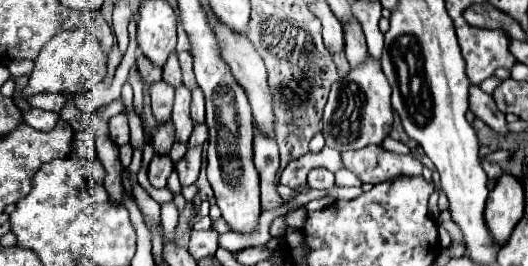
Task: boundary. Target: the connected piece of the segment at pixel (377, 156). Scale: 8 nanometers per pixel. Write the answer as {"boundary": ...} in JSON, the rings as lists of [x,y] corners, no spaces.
{"boundary":[[[363,147],[357,151],[345,151],[343,163],[353,171],[363,183],[383,183],[393,181],[401,175],[417,177],[423,171],[423,165],[411,155],[395,155],[383,147]]]}

